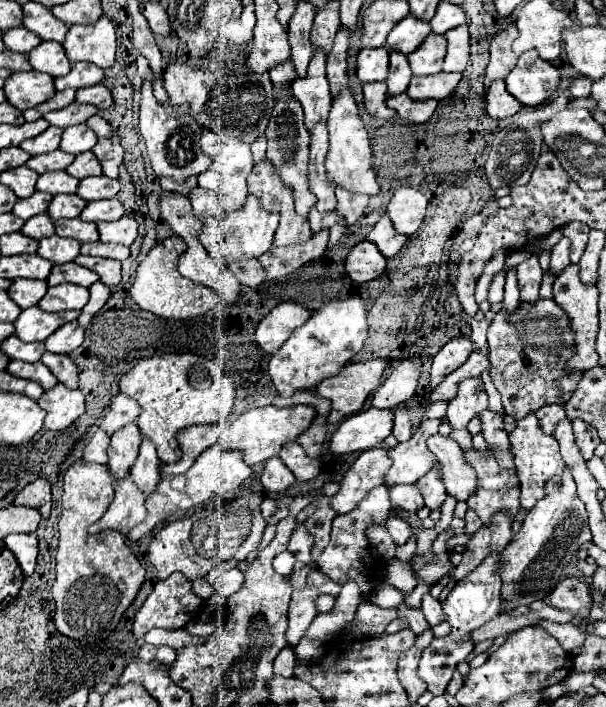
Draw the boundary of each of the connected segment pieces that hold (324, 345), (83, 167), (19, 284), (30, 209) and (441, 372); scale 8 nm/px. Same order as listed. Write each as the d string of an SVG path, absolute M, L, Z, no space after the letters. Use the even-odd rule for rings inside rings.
M348 296L344 300L332 300L322 308L314 310L304 326L296 328L292 336L272 354L268 362L268 374L282 396L290 396L292 392L306 388L314 390L324 378L334 376L340 368L360 352L364 340L368 336L366 322L366 306L360 296Z
M82 152L76 156L76 160L70 164L70 168L66 168L66 172L70 176L76 176L78 180L88 178L88 176L98 176L102 174L102 166L96 160L94 152Z
M16 278L16 280L12 280L8 294L16 304L20 304L20 308L30 308L30 306L36 306L42 300L46 290L48 290L46 280Z
M34 192L30 198L24 198L24 200L18 200L16 206L14 206L14 214L22 220L28 220L36 214L42 214L48 210L48 204L52 200L52 194L46 194L46 192Z
M460 336L450 340L436 356L430 368L430 388L436 388L450 372L454 372L456 368L460 368L470 352L472 352L472 340L468 336Z

